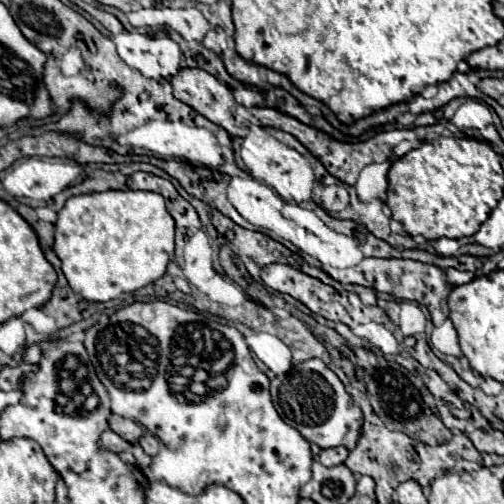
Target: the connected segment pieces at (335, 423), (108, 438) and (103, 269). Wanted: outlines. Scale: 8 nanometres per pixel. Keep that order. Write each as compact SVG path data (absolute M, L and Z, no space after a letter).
M307 359L293 365L287 375L275 377L271 381L271 397L281 419L295 427L309 443L315 443L321 449L339 445L347 449L355 447L359 439L359 427L363 423L363 413L345 391L341 379L321 359Z
M107 429L101 435L101 445L105 449L109 449L109 451L115 451L115 453L123 453L123 451L129 449L129 443L123 437L119 437L115 431L111 431L111 429Z
M105 191L75 195L59 211L53 249L77 295L87 301L111 301L165 275L175 251L175 221L159 193Z

